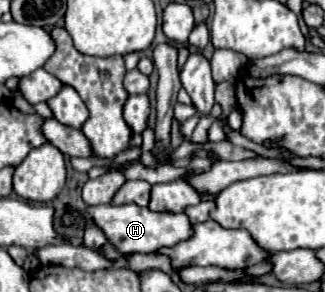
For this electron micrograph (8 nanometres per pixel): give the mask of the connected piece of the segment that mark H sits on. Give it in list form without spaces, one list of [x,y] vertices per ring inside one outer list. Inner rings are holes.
[[[136,204],[124,206],[88,206],[86,218],[94,220],[98,228],[104,230],[108,240],[114,240],[122,252],[156,252],[160,248],[172,248],[178,242],[190,240],[194,236],[194,228],[186,214],[172,214],[172,212],[150,212],[148,208],[138,208]]]

